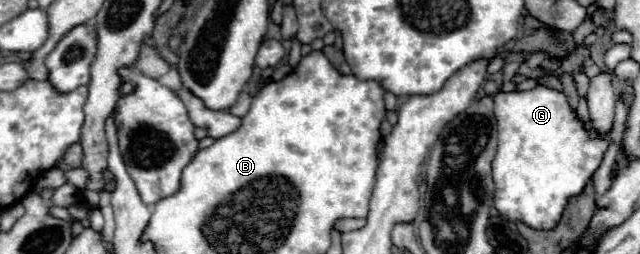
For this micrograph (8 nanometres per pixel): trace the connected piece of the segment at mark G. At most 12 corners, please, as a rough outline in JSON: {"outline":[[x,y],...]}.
{"outline":[[497,92],[495,208],[537,230],[599,168],[565,94]]}

